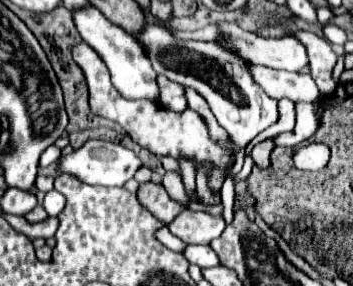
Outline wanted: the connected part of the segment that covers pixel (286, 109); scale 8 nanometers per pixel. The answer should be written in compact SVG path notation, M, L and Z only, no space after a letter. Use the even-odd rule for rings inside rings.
M287 98L278 101L279 119L278 122L261 132L246 148L246 155L250 153L253 146L267 138L290 131L295 125L295 104Z

